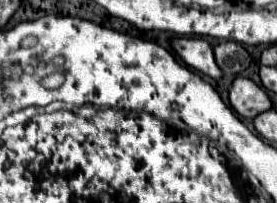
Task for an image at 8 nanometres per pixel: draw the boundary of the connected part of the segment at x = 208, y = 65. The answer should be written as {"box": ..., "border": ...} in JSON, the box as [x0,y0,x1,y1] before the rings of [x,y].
{"box":[171,38,221,78],"border":[[[171,38],[171,48],[179,54],[179,58],[193,70],[199,70],[211,78],[221,78],[221,70],[217,70],[213,62],[213,48],[207,40],[201,38]]]}

